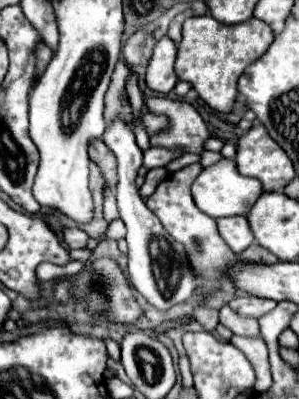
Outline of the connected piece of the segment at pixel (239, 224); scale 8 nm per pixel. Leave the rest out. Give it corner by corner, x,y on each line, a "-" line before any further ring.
244,215
240,217
220,217
216,219
218,231
224,237
224,241
230,245
230,249
238,255
242,253
248,245
254,243
252,229
248,225
248,219

